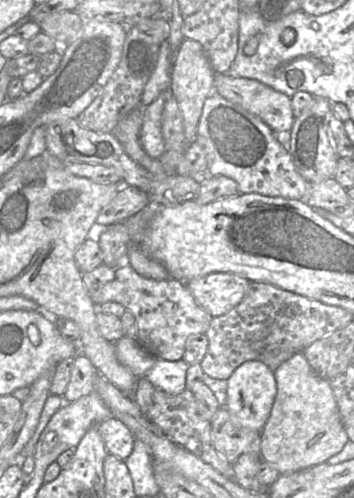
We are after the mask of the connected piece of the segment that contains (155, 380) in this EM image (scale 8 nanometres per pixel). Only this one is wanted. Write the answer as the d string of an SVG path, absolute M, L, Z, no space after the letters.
M184 359L178 361L157 360L143 377L155 388L169 395L177 395L188 390L186 388L188 367L189 365Z

